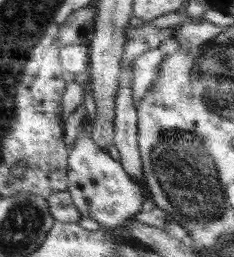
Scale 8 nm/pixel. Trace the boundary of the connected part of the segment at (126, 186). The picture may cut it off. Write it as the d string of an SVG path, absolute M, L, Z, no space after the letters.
M84 117L84 123L82 123L82 126L80 127L80 132L78 133L78 138L74 142L74 146L69 149L68 154L68 170L66 179L68 180L68 187L67 191L71 194L73 203L75 204L75 207L79 210L79 213L83 215L83 217L91 217L91 219L95 219L99 225L101 225L101 229L110 230L110 231L119 231L122 223L131 217L134 217L136 213L139 213L142 209L146 207L146 204L148 202L146 201L146 191L132 178L129 177L129 174L123 169L123 166L117 162L115 159L111 158L109 156L108 152L102 148L100 148L89 136L85 136L83 134L83 128L85 125L86 117Z

